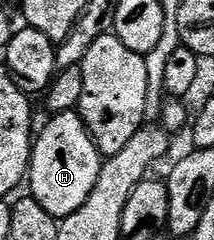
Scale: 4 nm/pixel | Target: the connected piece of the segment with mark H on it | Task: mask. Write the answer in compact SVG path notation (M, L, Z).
M78 112L57 113L50 120L40 133L38 130L33 141L29 193L49 215L62 219L73 215L73 211L89 199L89 191L93 191L93 183L97 183L101 154Z

